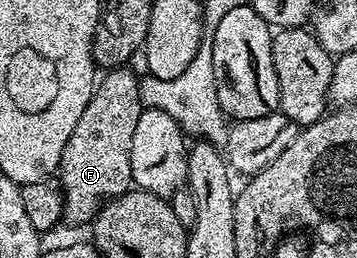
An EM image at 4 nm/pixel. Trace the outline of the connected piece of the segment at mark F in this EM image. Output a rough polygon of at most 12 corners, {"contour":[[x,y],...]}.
{"contour":[[139,78],[95,84],[56,174],[65,216],[93,222],[132,189]]}

